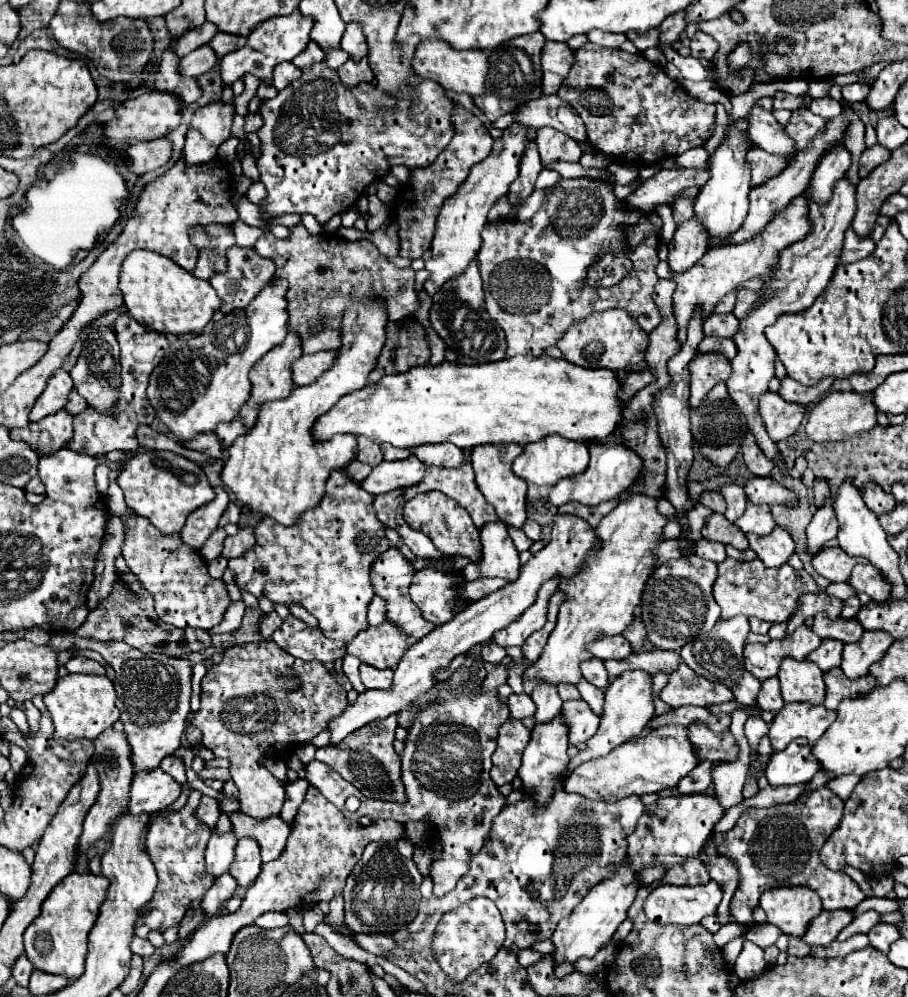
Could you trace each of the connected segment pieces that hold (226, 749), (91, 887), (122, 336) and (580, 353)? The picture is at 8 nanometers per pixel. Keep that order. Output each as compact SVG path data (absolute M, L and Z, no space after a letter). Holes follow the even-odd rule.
M272 640L258 644L232 646L222 660L202 678L202 706L192 724L202 730L202 744L216 756L230 758L230 776L238 786L242 812L254 818L268 818L280 812L284 804L284 782L274 778L258 764L260 756L286 758L302 742L320 734L326 724L348 706L346 690L322 662L302 662L278 648ZM278 674L298 676L302 686L296 692L284 692L278 686Z
M72 872L50 892L42 904L42 914L24 932L24 948L34 968L66 978L82 976L88 952L88 934L98 918L98 908L106 898L108 886L110 884L104 876Z
M120 314L116 322L112 324L118 344L120 344L120 388L118 388L118 400L114 404L112 412L96 412L94 408L86 408L78 416L74 416L74 436L66 444L66 448L74 448L74 452L88 452L90 456L104 456L110 450L122 450L134 454L138 450L136 440L136 428L140 424L152 424L154 420L154 408L150 406L146 398L148 378L150 372L156 368L156 364L162 360L166 348L170 346L170 338L162 336L160 332L150 332L144 328L138 320L134 320L128 314Z
M626 310L594 312L586 320L572 324L566 334L558 340L558 348L564 360L584 368L608 368L608 370L644 370L646 368L646 346L648 334L638 326L634 316Z

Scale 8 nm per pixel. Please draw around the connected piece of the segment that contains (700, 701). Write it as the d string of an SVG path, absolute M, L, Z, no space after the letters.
M680 664L678 672L672 672L668 678L666 688L660 692L660 698L672 706L712 706L734 700L734 694L724 684L714 684L702 676L698 676L694 670L690 670L686 664Z

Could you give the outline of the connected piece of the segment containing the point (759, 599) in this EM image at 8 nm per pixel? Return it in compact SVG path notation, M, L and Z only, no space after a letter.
M726 558L724 562L718 564L718 578L714 582L714 598L722 608L722 618L732 618L742 614L748 618L756 616L772 624L786 622L794 614L798 598L806 592L820 592L818 584L806 570L794 570L788 564L780 568L768 568L758 558L750 562L738 562Z

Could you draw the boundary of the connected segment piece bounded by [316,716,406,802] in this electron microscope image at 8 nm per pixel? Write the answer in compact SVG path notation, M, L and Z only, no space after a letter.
M388 716L386 720L378 720L368 724L366 728L360 728L354 732L354 736L346 736L342 744L328 744L324 748L316 750L316 760L330 764L344 780L352 782L362 794L370 798L380 798L380 800L394 800L394 802L404 802L404 784L400 778L400 758L394 752L394 730L398 722L396 716Z

